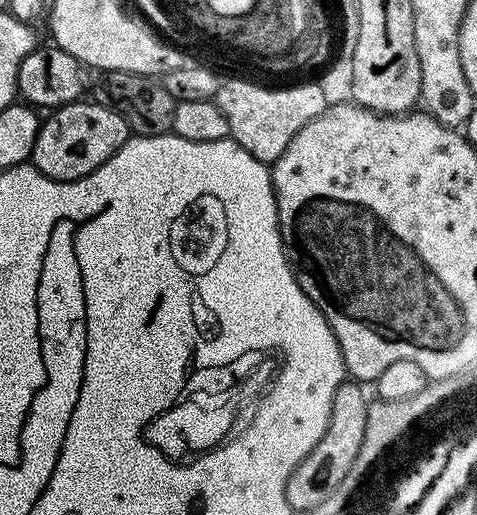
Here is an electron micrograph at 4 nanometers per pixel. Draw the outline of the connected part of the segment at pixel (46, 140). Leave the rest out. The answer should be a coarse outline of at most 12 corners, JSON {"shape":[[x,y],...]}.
{"shape":[[64,104],[40,125],[30,163],[77,180],[130,139],[104,104]]}

